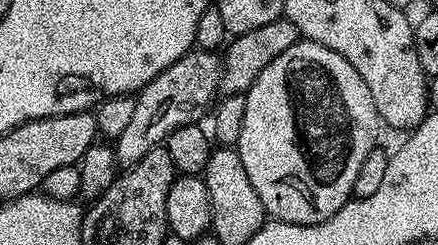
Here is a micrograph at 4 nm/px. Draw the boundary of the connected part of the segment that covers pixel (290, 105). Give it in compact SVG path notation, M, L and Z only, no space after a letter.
M300 40L295 46L288 48L288 52L276 56L276 60L264 68L244 97L244 128L240 128L240 140L236 149L244 164L244 172L248 172L248 180L252 180L252 188L256 188L256 196L260 196L260 204L264 204L267 215L279 222L311 226L326 222L333 214L340 212L340 208L351 201L360 164L364 164L364 160L376 148L377 142L374 141L378 138L378 126L380 127L376 104L372 104L372 92L368 92L368 84L360 80L360 72L356 72L356 68L352 68L352 64L348 64L348 60L340 56L340 52L332 52L332 48L324 48L324 44Z

